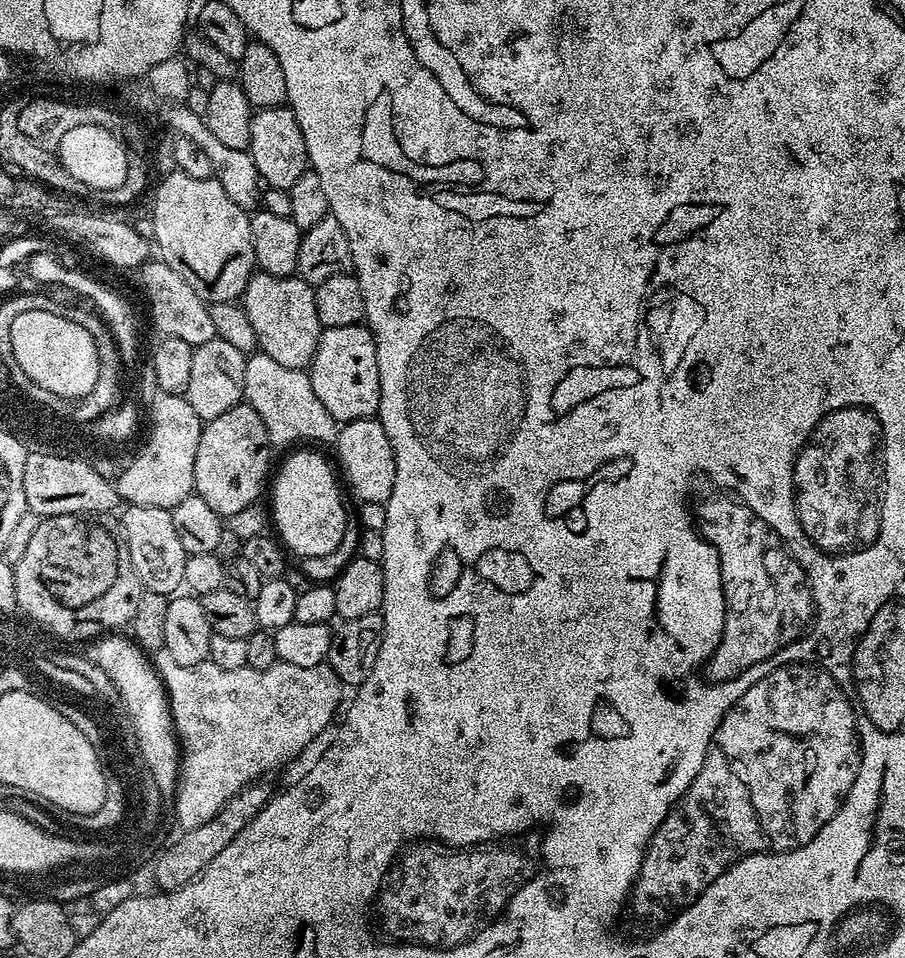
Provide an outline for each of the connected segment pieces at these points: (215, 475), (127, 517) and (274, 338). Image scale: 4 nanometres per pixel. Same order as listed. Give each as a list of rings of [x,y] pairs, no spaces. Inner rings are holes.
[[[247,402],[226,410],[226,414],[218,414],[218,418],[207,421],[200,429],[198,454],[194,454],[195,495],[201,496],[221,518],[257,503],[269,479],[268,451],[266,426],[262,426],[262,418]]]
[[[127,505],[124,517],[118,521],[124,544],[128,547],[130,562],[138,574],[140,584],[149,592],[171,597],[184,588],[182,574],[186,571],[188,552],[182,550],[178,530],[174,530],[171,511],[158,506]]]
[[[261,271],[252,275],[242,303],[246,318],[250,318],[250,323],[254,325],[256,348],[263,355],[291,368],[304,370],[311,365],[322,331],[318,322],[318,310],[314,306],[315,293],[315,287],[297,275],[274,278]]]

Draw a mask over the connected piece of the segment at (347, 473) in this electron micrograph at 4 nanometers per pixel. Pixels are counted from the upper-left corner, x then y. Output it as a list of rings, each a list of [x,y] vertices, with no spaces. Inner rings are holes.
[[[379,419],[347,421],[337,431],[334,445],[336,456],[340,459],[339,471],[342,473],[343,483],[357,496],[360,504],[378,502],[387,504],[390,494],[394,490],[396,477],[396,459],[394,450],[390,446],[390,438],[386,438],[386,430]],[[344,471],[344,476],[343,472]]]

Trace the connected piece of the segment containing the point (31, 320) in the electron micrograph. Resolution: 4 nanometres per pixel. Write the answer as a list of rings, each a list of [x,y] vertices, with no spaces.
[[[48,308],[29,310],[14,318],[10,336],[16,339],[18,366],[22,366],[26,374],[31,374],[36,382],[45,385],[54,394],[76,402],[94,390],[100,364],[96,338],[75,319],[59,317]]]

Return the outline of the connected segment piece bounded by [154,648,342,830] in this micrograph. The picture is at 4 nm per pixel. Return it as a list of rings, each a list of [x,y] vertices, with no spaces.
[[[165,648],[155,652],[154,663],[164,689],[168,691],[168,702],[172,706],[172,721],[176,723],[176,737],[180,739],[180,781],[176,787],[174,803],[176,803],[176,820],[181,824],[179,827],[184,830],[194,826],[202,826],[202,822],[210,822],[210,818],[214,818],[218,814],[218,810],[222,810],[222,806],[226,806],[226,802],[230,802],[230,798],[234,798],[234,794],[238,794],[249,784],[257,783],[263,777],[260,776],[263,772],[272,772],[279,764],[294,759],[315,736],[323,734],[324,727],[332,719],[335,721],[341,711],[340,691],[342,691],[342,685],[334,674],[334,670],[329,668],[327,663],[318,666],[290,666],[277,662],[274,666],[270,666],[270,670],[254,670],[249,667],[242,670],[221,670],[220,667],[214,666],[210,662],[198,666],[178,666],[178,662],[174,662],[174,658]]]

